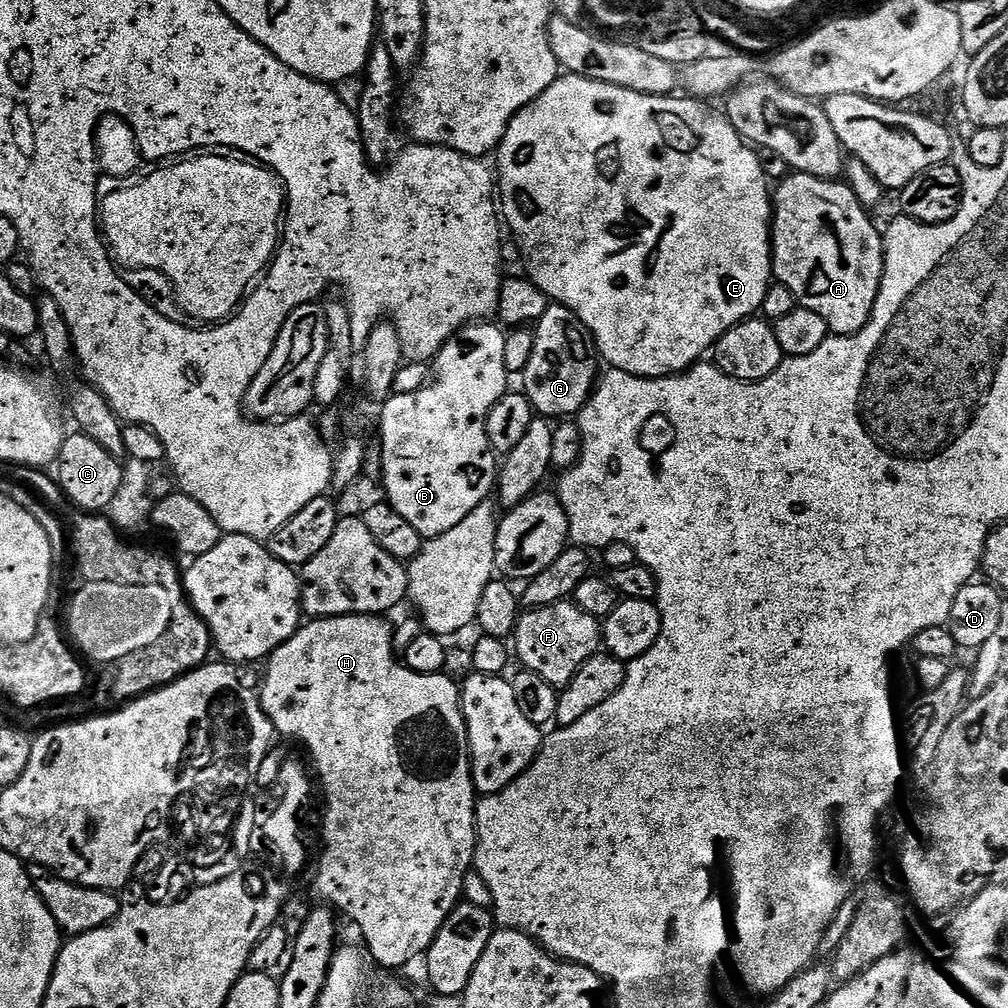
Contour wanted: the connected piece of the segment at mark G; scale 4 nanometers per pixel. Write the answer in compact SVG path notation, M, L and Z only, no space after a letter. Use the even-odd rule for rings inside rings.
M555 302L534 325L534 354L522 373L522 391L532 403L533 413L540 418L575 417L592 395L598 383L598 353L592 336L576 315Z

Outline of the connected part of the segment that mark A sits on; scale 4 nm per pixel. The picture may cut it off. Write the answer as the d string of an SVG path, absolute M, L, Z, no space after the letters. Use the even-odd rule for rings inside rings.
M792 172L775 185L772 196L772 274L790 286L797 305L814 310L826 322L829 333L854 336L872 316L884 273L884 238L872 225L869 209L858 202L854 190L840 180L823 180Z

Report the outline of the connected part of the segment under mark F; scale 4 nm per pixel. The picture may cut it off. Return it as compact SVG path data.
M571 599L557 604L527 609L516 622L514 656L529 672L538 674L558 690L569 684L578 670L602 648L602 624L582 610Z

